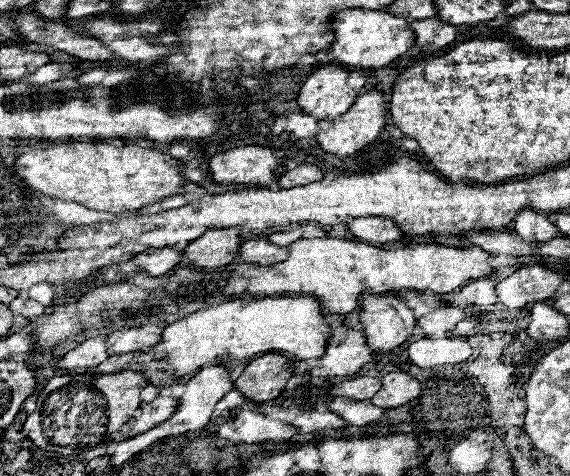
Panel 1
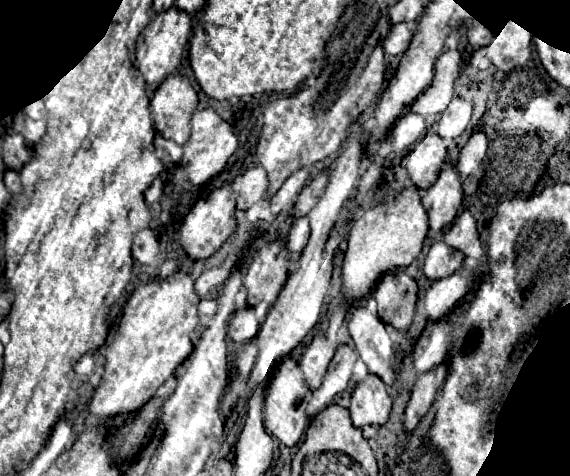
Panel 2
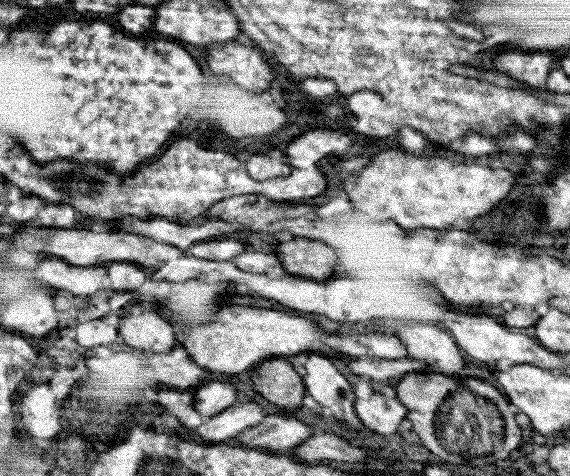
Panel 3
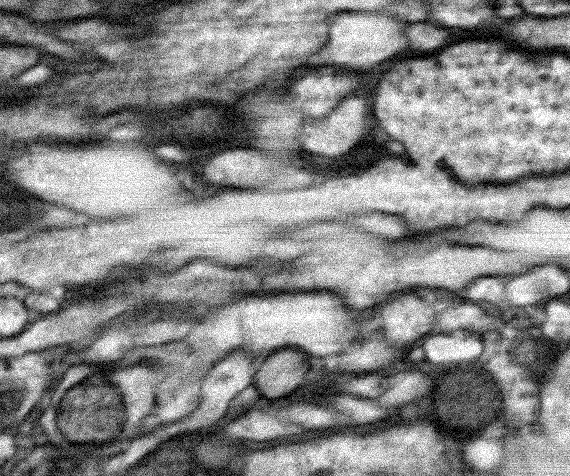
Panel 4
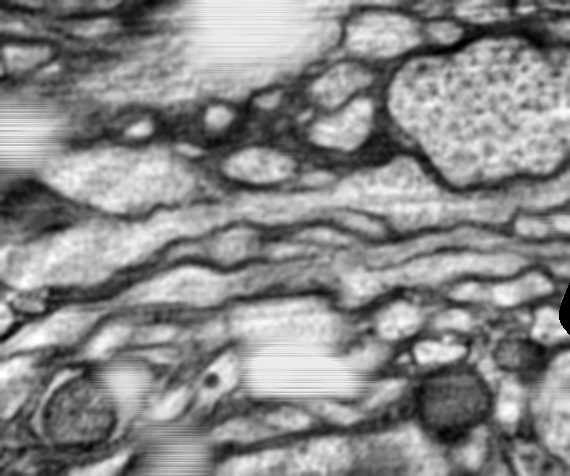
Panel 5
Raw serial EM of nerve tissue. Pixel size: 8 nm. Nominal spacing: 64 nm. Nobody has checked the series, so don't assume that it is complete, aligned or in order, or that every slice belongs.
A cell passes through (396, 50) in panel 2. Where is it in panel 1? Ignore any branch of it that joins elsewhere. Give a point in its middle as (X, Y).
(535, 228)

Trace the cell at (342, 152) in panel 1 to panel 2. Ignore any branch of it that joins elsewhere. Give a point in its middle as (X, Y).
(213, 142)

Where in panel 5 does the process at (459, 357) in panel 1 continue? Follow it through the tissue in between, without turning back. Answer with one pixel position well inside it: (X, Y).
(428, 352)

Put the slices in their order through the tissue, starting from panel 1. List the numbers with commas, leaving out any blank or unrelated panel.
1, 4, 5, 3, 2

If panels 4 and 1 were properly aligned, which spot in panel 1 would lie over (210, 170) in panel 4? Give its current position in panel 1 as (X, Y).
(224, 167)

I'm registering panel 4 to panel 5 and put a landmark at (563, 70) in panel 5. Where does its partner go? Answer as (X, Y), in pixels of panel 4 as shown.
(549, 73)

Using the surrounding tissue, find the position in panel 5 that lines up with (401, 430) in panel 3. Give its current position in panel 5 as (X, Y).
(151, 417)

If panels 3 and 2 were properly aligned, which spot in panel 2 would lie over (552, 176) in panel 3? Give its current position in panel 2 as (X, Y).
(65, 453)

